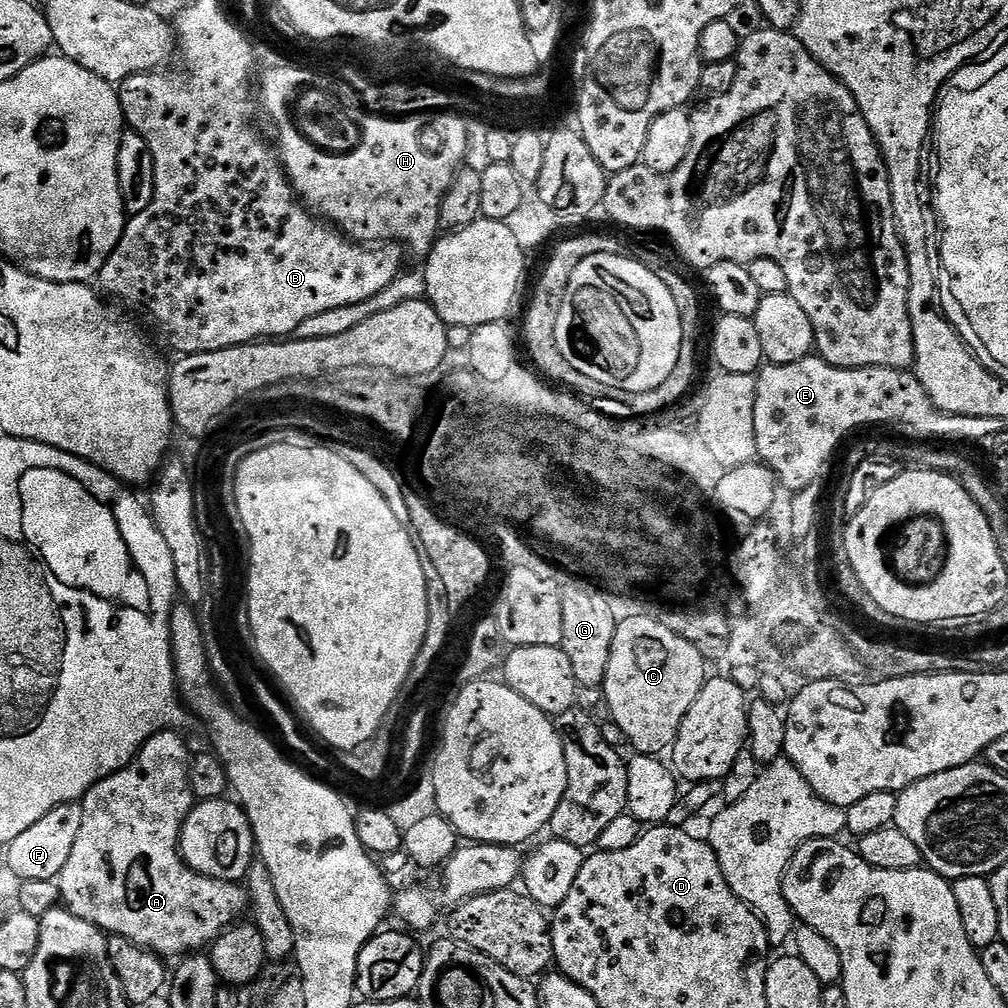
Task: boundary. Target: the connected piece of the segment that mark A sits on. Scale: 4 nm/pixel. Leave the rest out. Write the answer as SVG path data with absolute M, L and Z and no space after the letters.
M176 730L167 732L156 732L147 742L141 746L136 757L128 763L122 770L118 770L112 776L107 776L105 780L99 780L82 801L82 826L78 829L78 838L74 841L74 848L70 850L70 856L66 858L66 866L62 866L58 877L60 888L60 900L63 907L67 908L78 918L98 926L105 934L115 934L125 936L130 942L134 942L139 948L146 948L150 952L155 952L161 958L176 956L184 958L195 953L203 946L211 945L212 941L224 931L225 928L241 919L249 907L249 896L247 891L239 883L230 880L215 880L209 876L199 876L190 865L184 862L180 854L180 832L184 828L184 819L189 816L194 807L194 797L190 790L188 781L188 761L190 751L184 745L181 733Z

